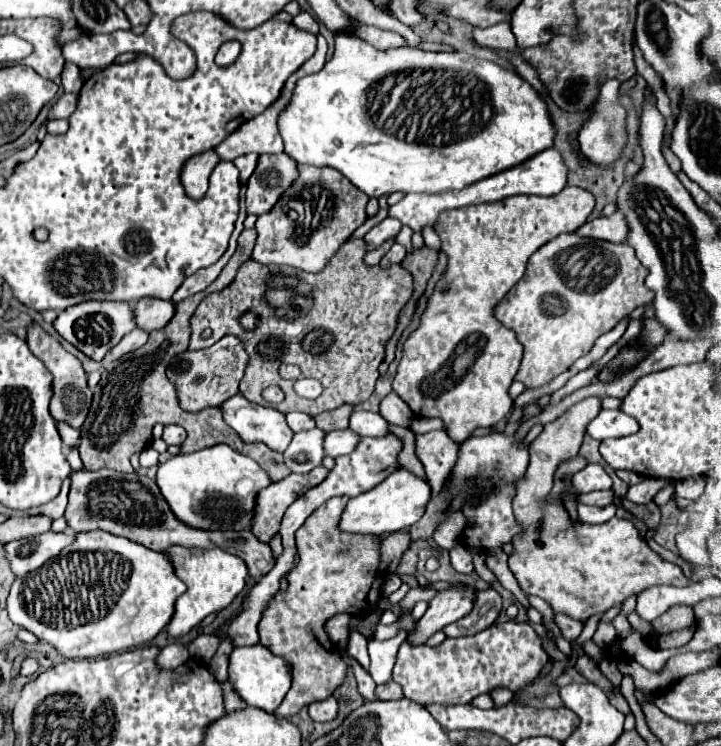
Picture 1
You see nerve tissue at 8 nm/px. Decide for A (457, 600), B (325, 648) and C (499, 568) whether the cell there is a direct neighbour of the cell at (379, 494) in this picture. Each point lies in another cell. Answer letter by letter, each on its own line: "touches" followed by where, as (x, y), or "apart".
A: apart
B: touches (353, 532)
C: apart

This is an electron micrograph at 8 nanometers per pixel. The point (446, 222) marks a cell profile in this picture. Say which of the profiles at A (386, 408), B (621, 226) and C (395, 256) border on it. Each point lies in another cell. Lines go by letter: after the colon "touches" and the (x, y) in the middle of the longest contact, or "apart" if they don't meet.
A: touches (404, 401)
B: touches (583, 224)
C: apart

